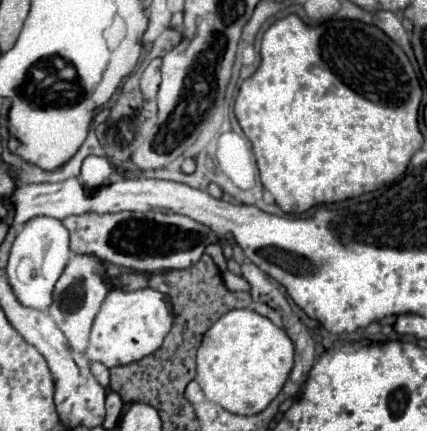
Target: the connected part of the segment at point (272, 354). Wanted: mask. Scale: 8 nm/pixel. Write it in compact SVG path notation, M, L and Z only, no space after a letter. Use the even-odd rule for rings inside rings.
M232 309L206 331L196 353L196 381L206 399L222 409L236 415L256 415L280 393L292 363L294 345L280 327L252 309Z

